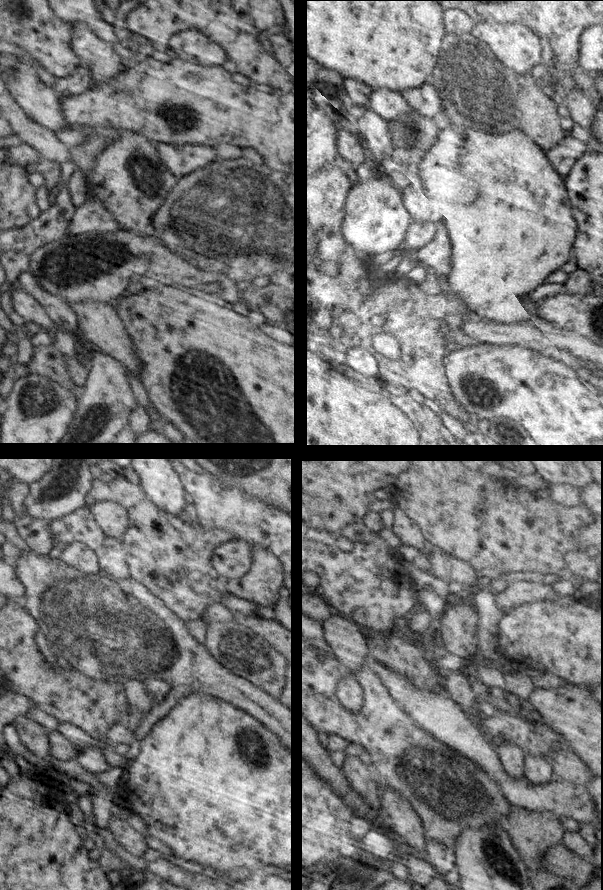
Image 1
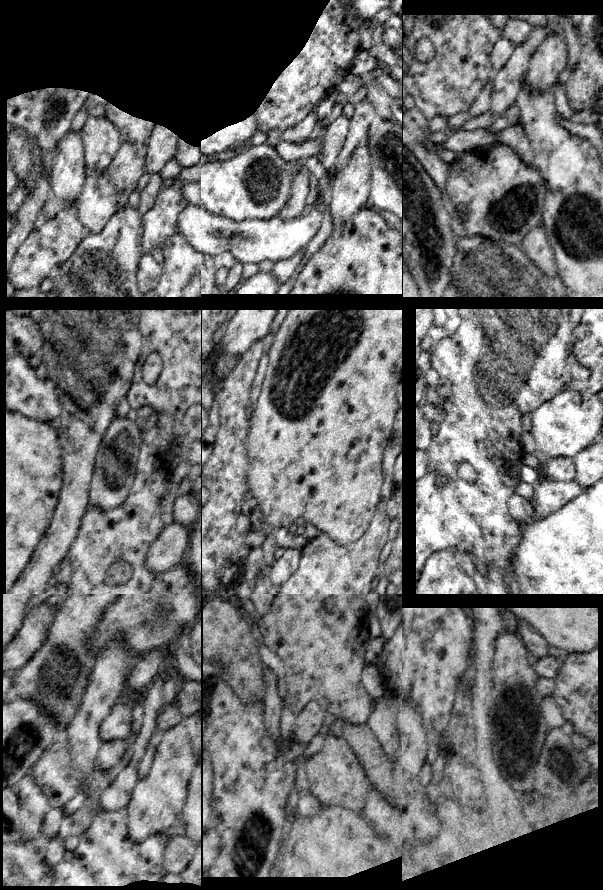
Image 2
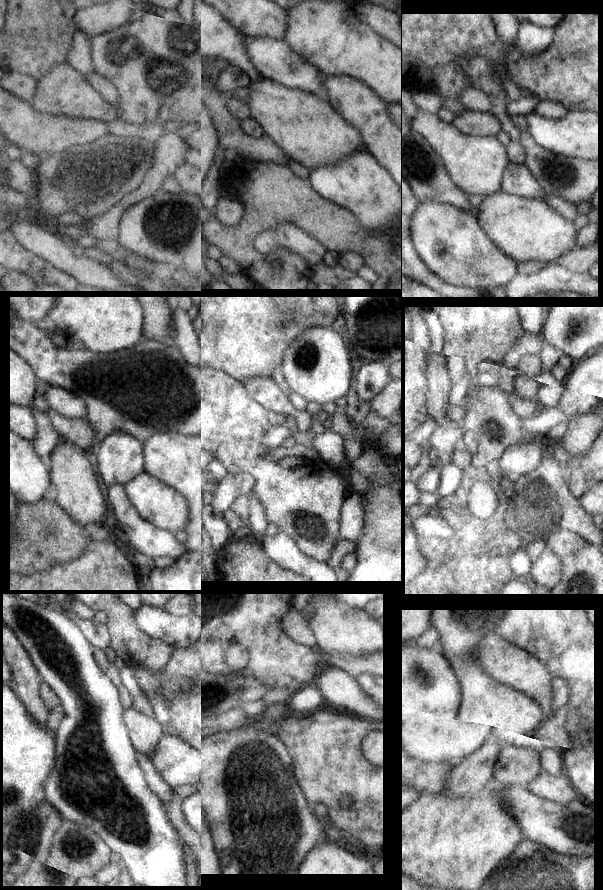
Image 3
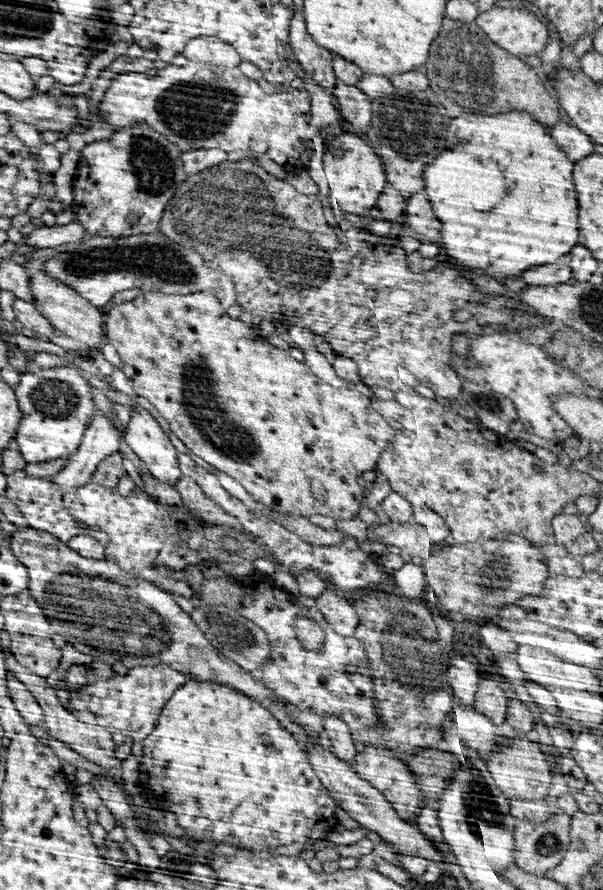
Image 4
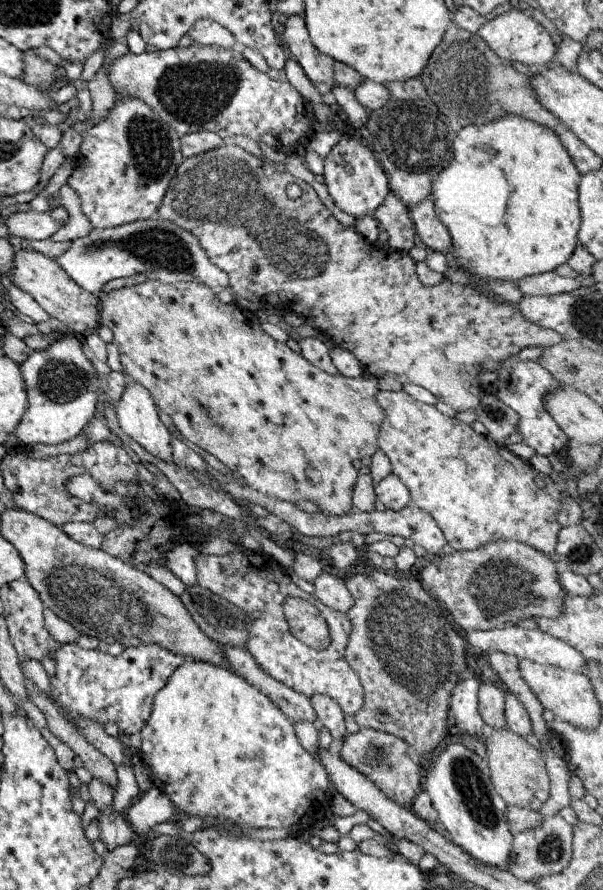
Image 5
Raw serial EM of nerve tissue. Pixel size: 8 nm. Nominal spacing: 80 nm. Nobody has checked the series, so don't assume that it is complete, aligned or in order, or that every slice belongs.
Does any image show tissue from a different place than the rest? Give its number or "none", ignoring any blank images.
3

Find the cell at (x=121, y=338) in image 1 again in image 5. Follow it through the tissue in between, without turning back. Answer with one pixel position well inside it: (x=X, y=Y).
(x=32, y=272)

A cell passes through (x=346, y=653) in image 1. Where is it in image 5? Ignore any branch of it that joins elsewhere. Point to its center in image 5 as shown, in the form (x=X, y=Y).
(x=330, y=590)

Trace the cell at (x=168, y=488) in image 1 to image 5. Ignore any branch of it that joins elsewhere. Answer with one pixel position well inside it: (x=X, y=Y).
(x=136, y=412)

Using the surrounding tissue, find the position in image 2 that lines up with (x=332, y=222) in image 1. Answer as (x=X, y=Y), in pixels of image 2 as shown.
(x=539, y=387)

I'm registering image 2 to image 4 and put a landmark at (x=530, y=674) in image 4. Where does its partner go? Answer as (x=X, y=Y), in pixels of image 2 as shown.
(x=161, y=743)

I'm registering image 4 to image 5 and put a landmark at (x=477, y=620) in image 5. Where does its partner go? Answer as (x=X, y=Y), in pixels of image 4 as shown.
(x=474, y=607)

